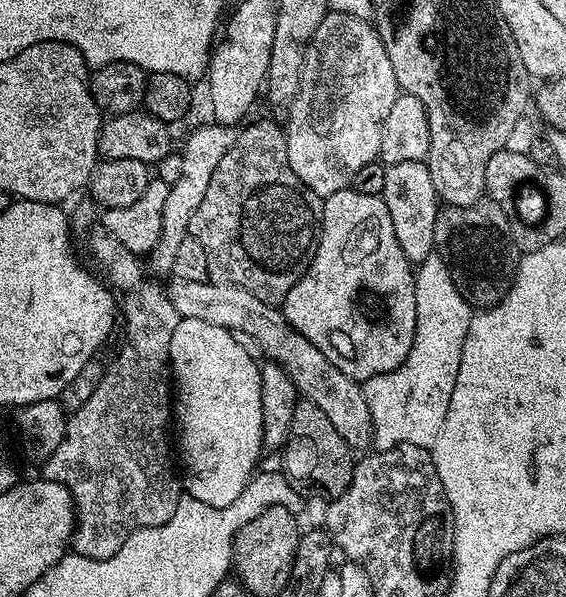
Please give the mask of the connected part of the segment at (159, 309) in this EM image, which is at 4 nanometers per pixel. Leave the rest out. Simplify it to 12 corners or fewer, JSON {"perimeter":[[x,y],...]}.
{"perimeter":[[149,283],[125,346],[68,414],[44,480],[72,552],[106,561],[175,515],[169,352]]}

